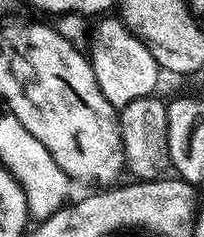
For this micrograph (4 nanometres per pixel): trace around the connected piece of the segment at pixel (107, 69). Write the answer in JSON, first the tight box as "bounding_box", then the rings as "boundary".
{"bounding_box":[87,17,159,109],"boundary":[[[105,17],[101,21],[89,39],[87,58],[93,66],[95,81],[99,81],[99,89],[103,89],[103,97],[107,97],[113,107],[120,109],[131,105],[131,101],[139,101],[139,97],[154,94],[158,90],[159,68],[155,57],[151,57],[151,49],[147,49],[143,40],[137,38],[120,18]]]}

